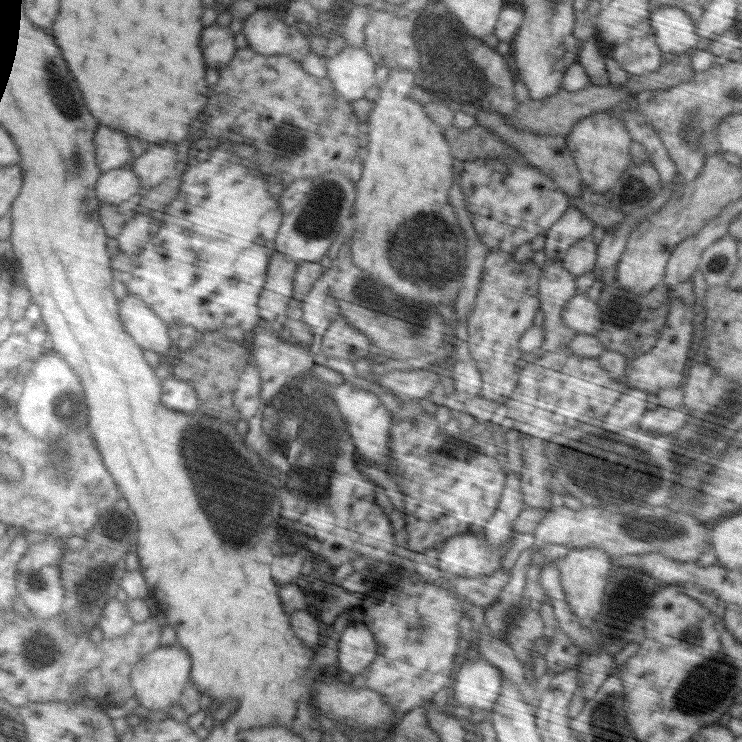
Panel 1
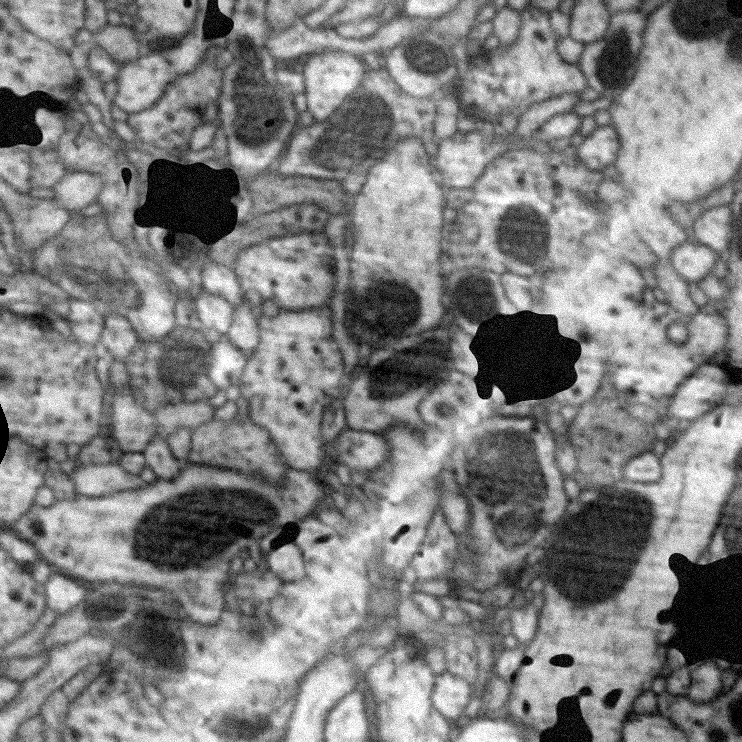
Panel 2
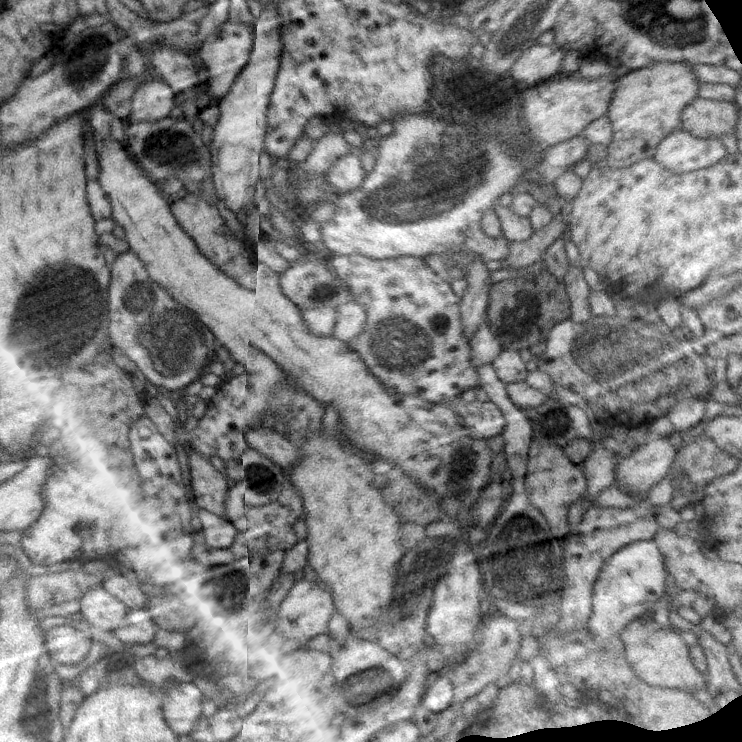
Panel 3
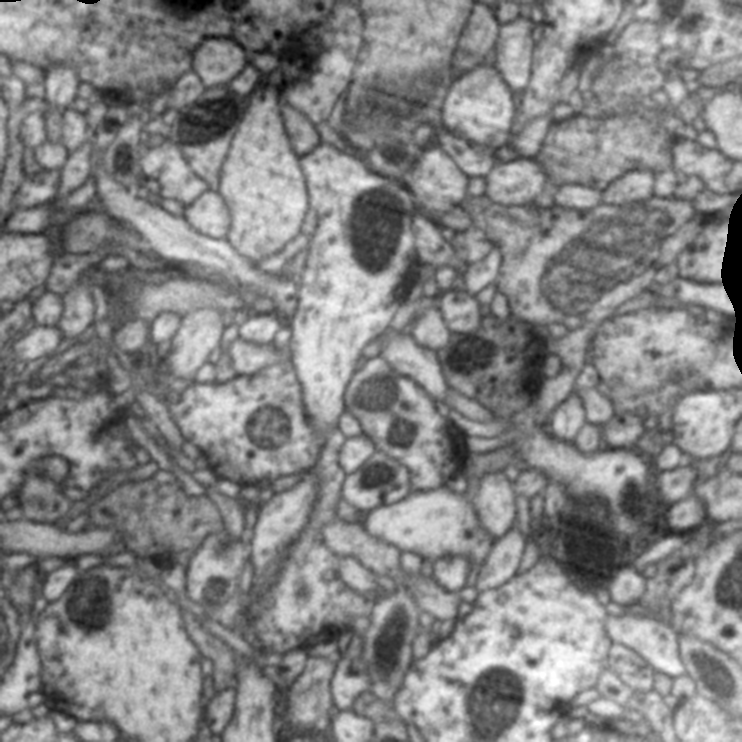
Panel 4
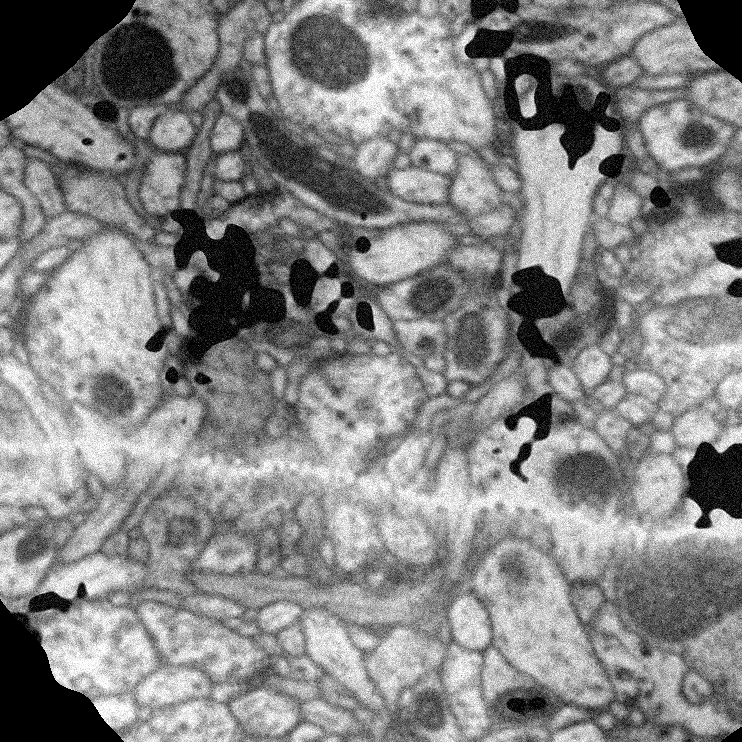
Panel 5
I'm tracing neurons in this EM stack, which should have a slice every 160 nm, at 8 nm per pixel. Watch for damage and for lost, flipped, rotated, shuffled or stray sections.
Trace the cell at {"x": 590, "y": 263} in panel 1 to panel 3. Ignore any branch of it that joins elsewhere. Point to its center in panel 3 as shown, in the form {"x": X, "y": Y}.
{"x": 510, "y": 367}

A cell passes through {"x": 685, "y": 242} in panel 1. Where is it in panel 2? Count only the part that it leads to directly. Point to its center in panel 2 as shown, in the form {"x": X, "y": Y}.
{"x": 119, "y": 336}

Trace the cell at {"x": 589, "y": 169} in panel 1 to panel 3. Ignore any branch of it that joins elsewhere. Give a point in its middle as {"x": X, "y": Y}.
{"x": 553, "y": 479}

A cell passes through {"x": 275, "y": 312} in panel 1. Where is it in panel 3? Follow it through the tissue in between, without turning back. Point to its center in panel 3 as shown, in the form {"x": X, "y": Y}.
{"x": 210, "y": 487}

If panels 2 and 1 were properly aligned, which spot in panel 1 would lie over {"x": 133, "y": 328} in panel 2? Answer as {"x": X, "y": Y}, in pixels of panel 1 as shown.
{"x": 666, "y": 267}

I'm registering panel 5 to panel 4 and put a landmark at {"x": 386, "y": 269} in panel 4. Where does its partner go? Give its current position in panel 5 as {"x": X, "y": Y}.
{"x": 555, "y": 440}

